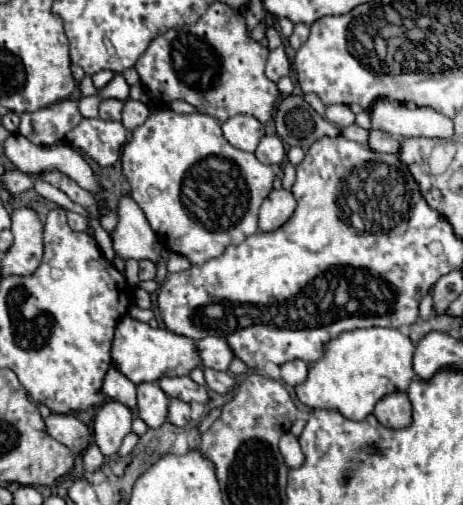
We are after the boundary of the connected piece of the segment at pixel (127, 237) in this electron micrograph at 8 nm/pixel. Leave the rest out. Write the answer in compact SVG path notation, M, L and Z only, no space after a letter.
M122 196L118 200L116 212L118 224L110 234L116 256L120 256L122 260L148 258L156 262L162 252L162 242L150 228L142 208L130 196Z

